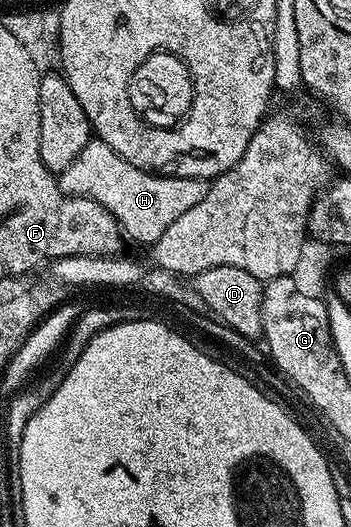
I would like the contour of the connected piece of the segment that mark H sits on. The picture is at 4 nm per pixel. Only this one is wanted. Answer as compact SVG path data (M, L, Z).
M96 136L84 144L84 152L80 152L80 156L76 156L76 160L72 160L72 164L57 175L57 179L58 187L64 193L91 198L112 212L127 239L135 238L147 244L160 240L164 230L174 220L180 219L184 212L200 203L208 187L201 178L168 178L136 168L136 164L128 164L124 156L116 156L116 152L112 152L112 148Z

